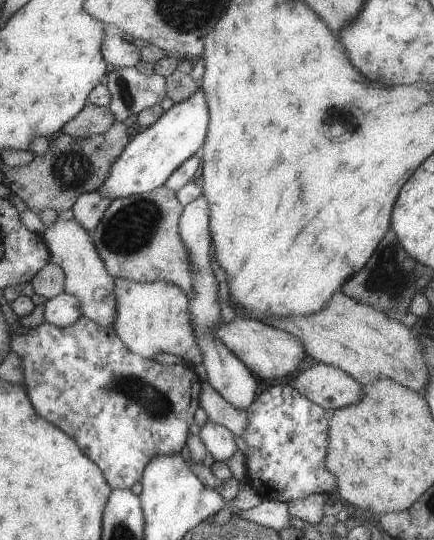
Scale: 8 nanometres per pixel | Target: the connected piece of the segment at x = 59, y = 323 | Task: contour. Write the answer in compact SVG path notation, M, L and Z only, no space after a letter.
M63 291L46 303L46 321L60 328L73 325L83 317L82 302L77 296Z

